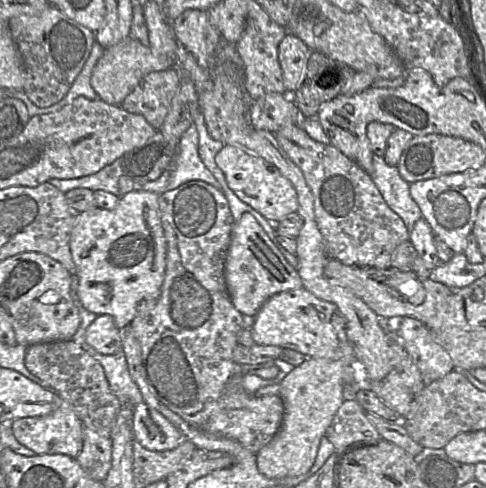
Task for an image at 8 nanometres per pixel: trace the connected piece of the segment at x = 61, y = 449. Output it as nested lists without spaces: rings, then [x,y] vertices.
[[[62,400],[58,408],[50,414],[16,419],[9,425],[16,440],[36,455],[63,454],[76,458],[83,448],[84,424],[75,411]]]

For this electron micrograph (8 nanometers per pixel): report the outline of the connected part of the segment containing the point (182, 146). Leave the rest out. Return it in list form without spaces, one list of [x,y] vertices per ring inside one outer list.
[[[193,124],[181,137],[165,191],[176,189],[190,181],[202,181],[219,188],[217,180],[199,156],[198,142],[199,134]]]

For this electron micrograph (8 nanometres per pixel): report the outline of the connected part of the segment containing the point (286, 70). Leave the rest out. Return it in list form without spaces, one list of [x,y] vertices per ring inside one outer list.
[[[287,33],[278,48],[278,60],[282,69],[283,83],[288,93],[295,92],[302,84],[310,48],[298,37]]]

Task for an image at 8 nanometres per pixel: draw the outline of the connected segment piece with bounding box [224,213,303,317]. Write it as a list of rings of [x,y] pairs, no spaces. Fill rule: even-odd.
[[[248,213],[234,221],[224,266],[225,284],[232,304],[242,316],[255,317],[273,295],[303,287],[298,270],[277,249],[256,219]]]

